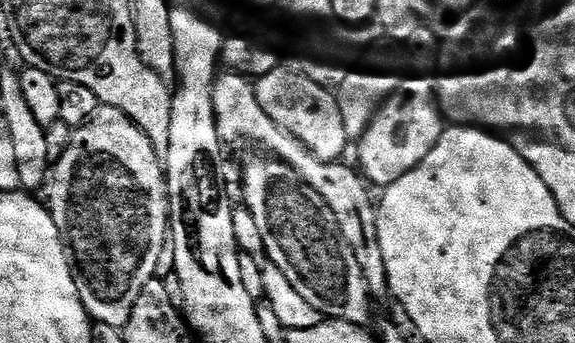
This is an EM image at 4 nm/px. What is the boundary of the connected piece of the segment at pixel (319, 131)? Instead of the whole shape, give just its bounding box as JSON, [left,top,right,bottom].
[254,70,349,164]

